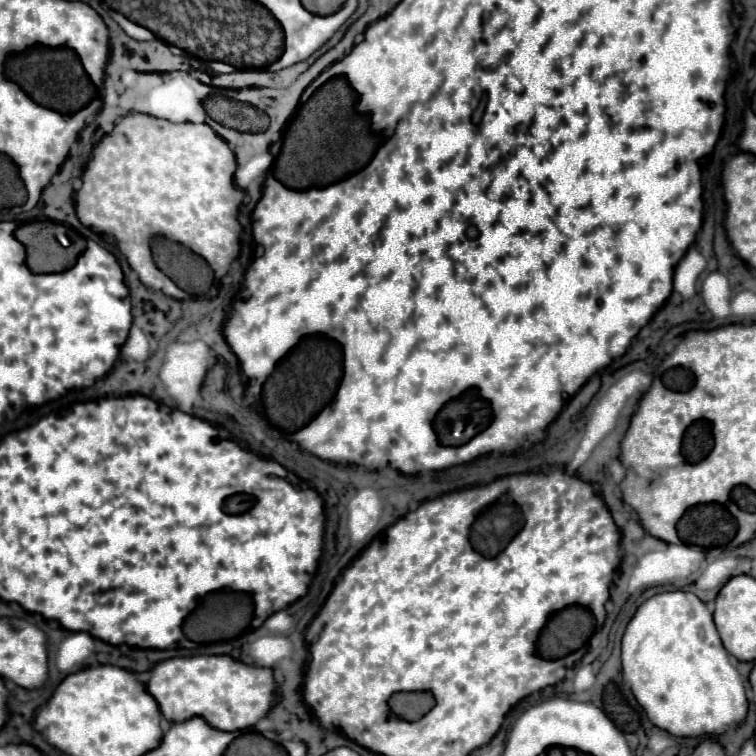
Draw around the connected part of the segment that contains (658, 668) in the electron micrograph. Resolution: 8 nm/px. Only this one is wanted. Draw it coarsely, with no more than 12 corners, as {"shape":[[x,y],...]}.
{"shape":[[695,595],[639,605],[623,675],[677,737],[743,723],[747,697]]}

